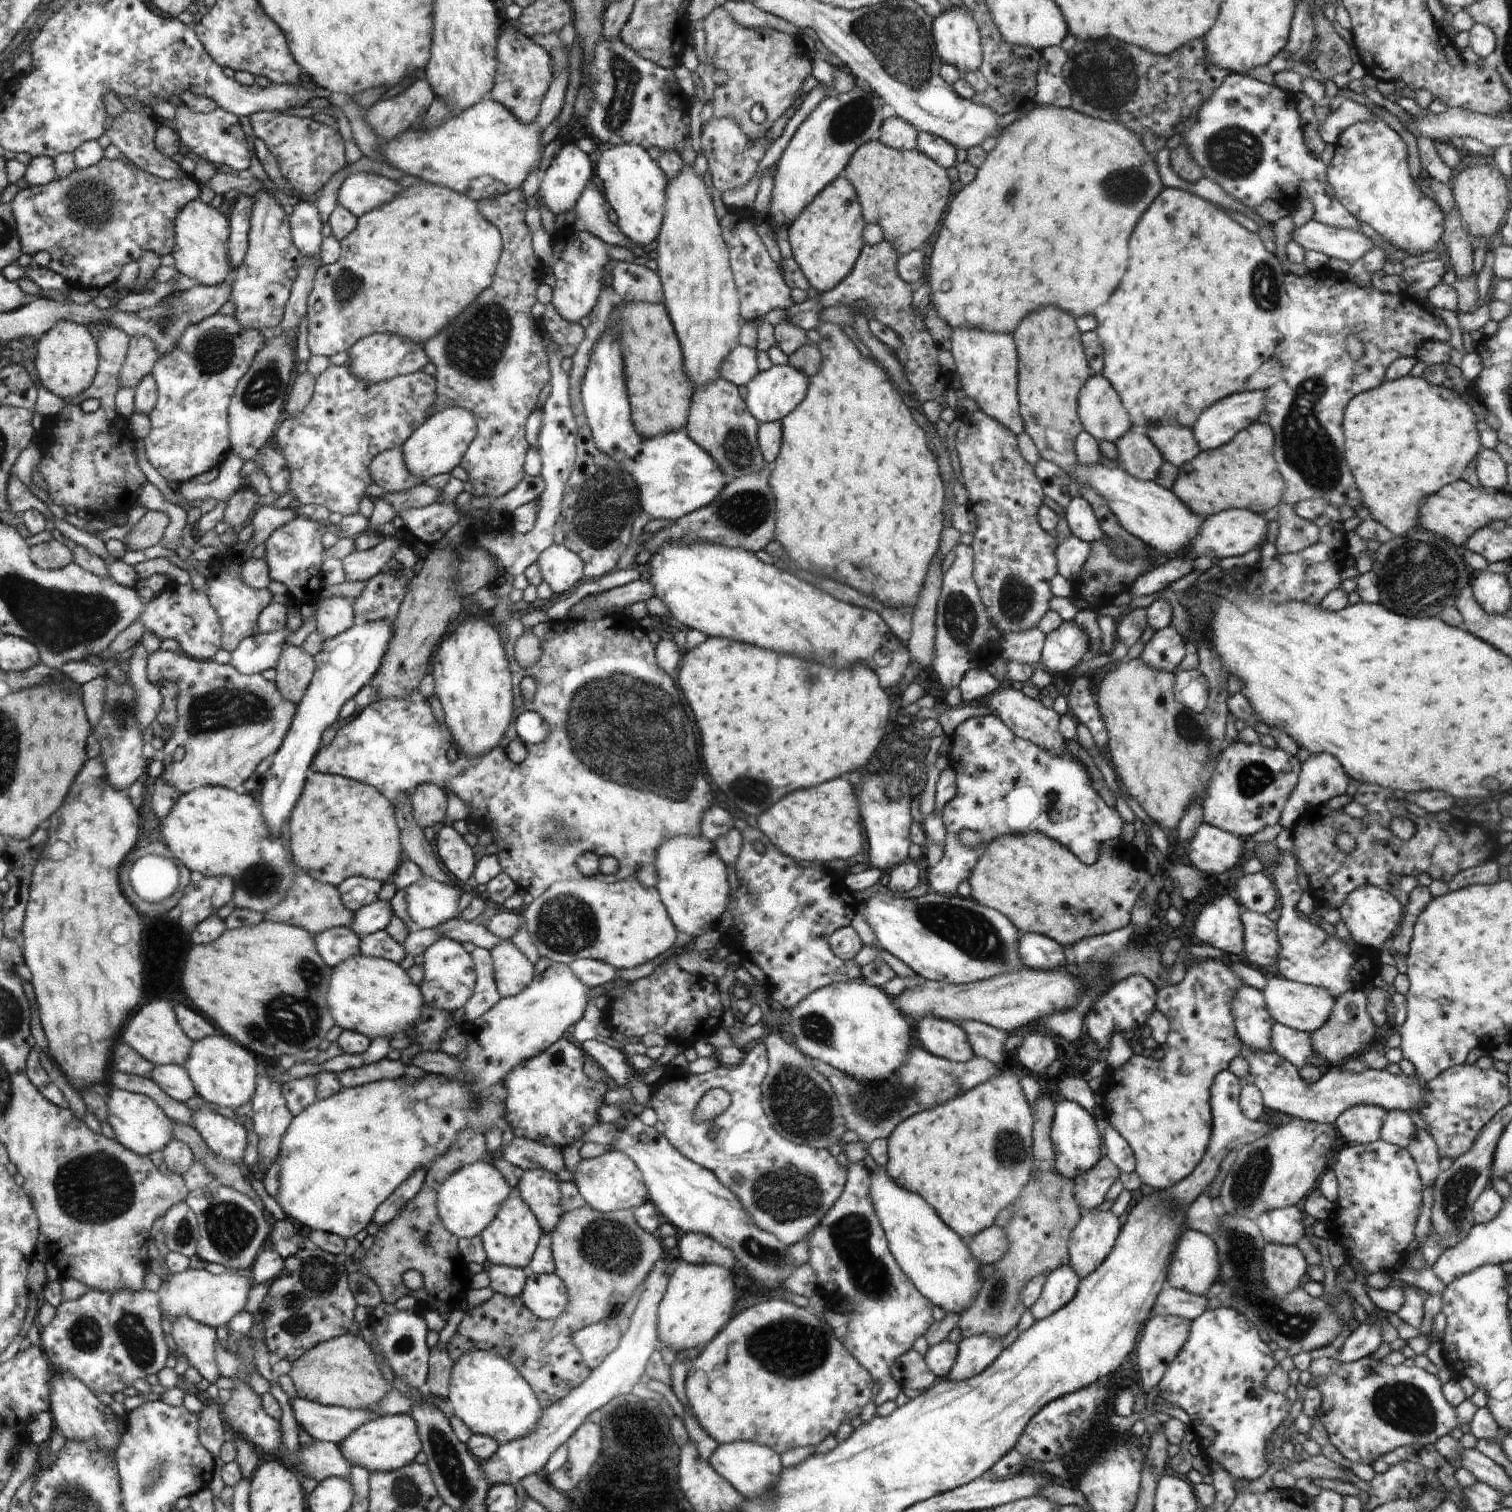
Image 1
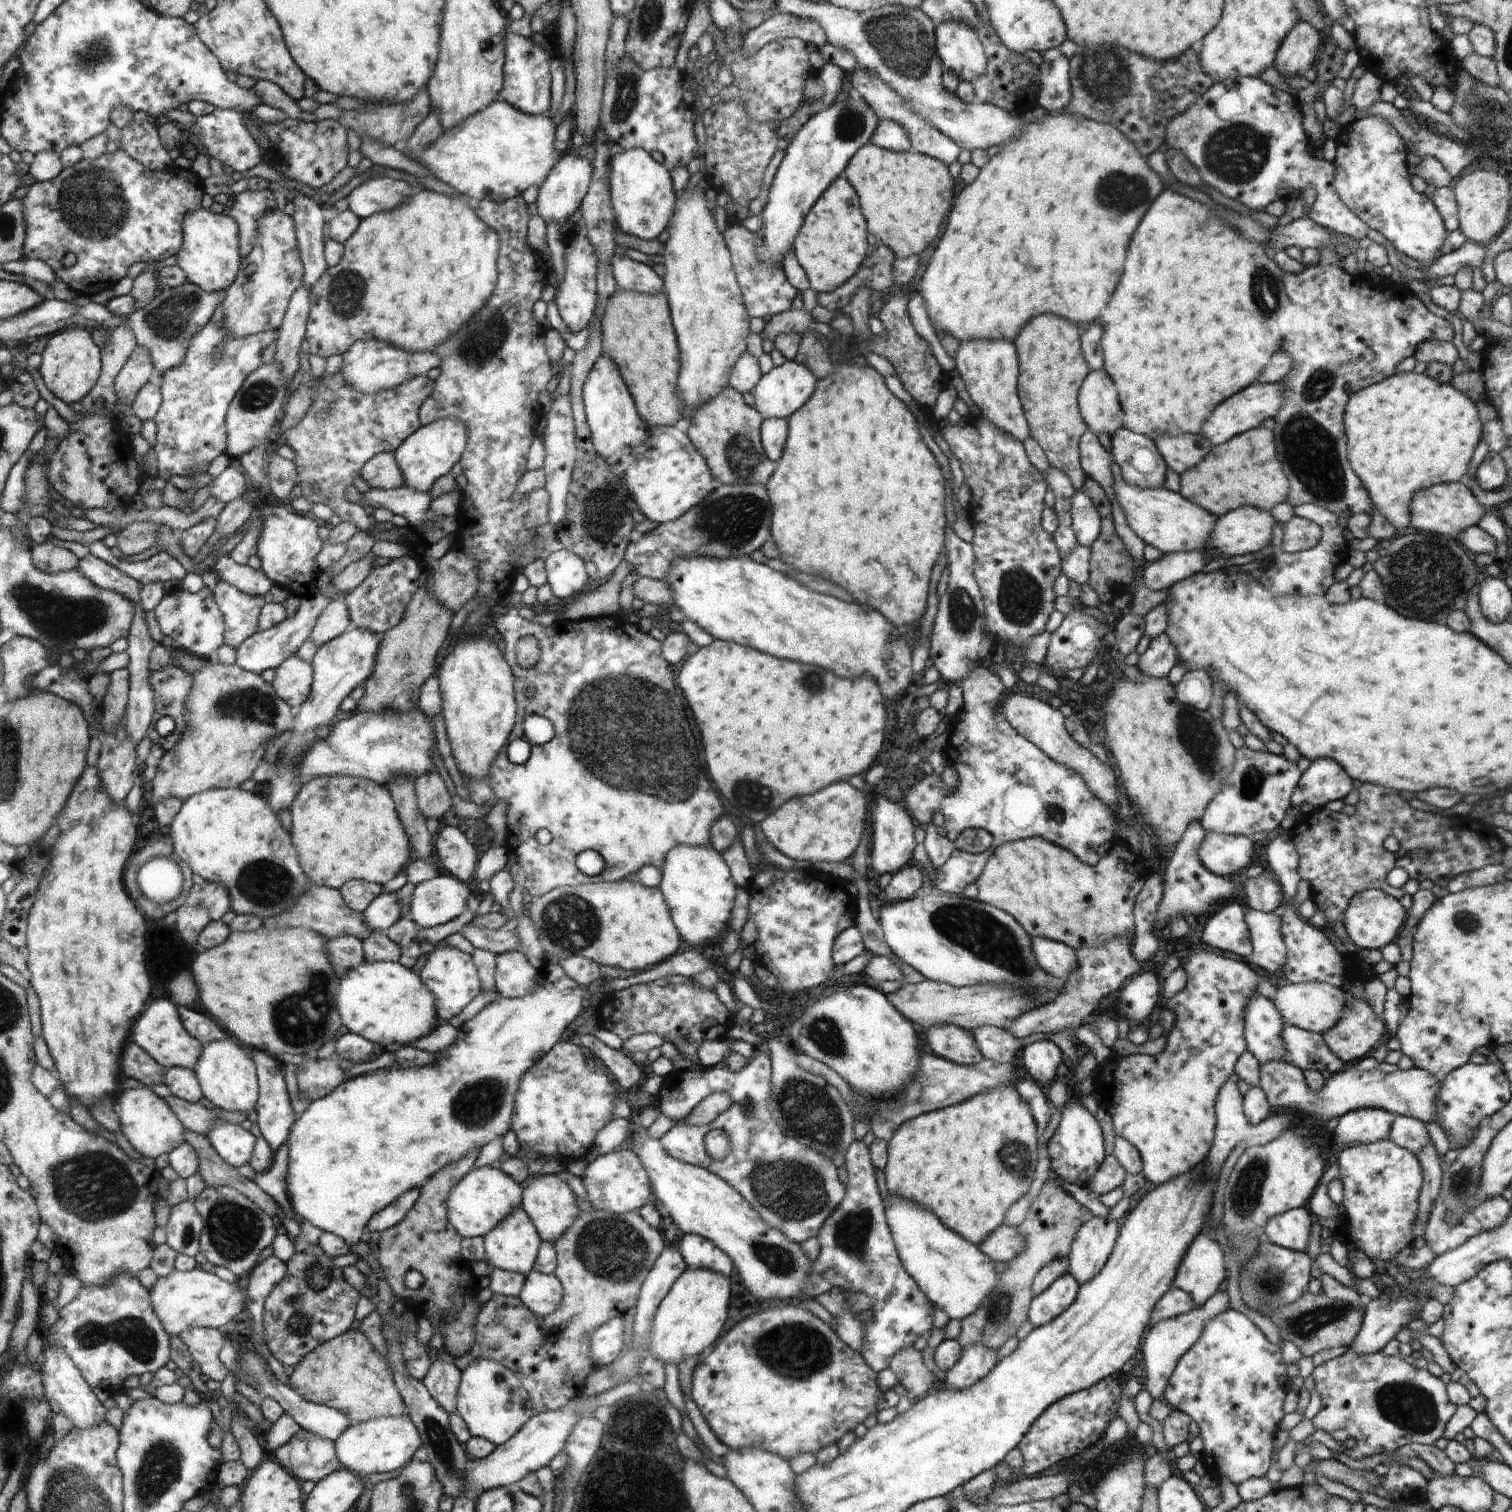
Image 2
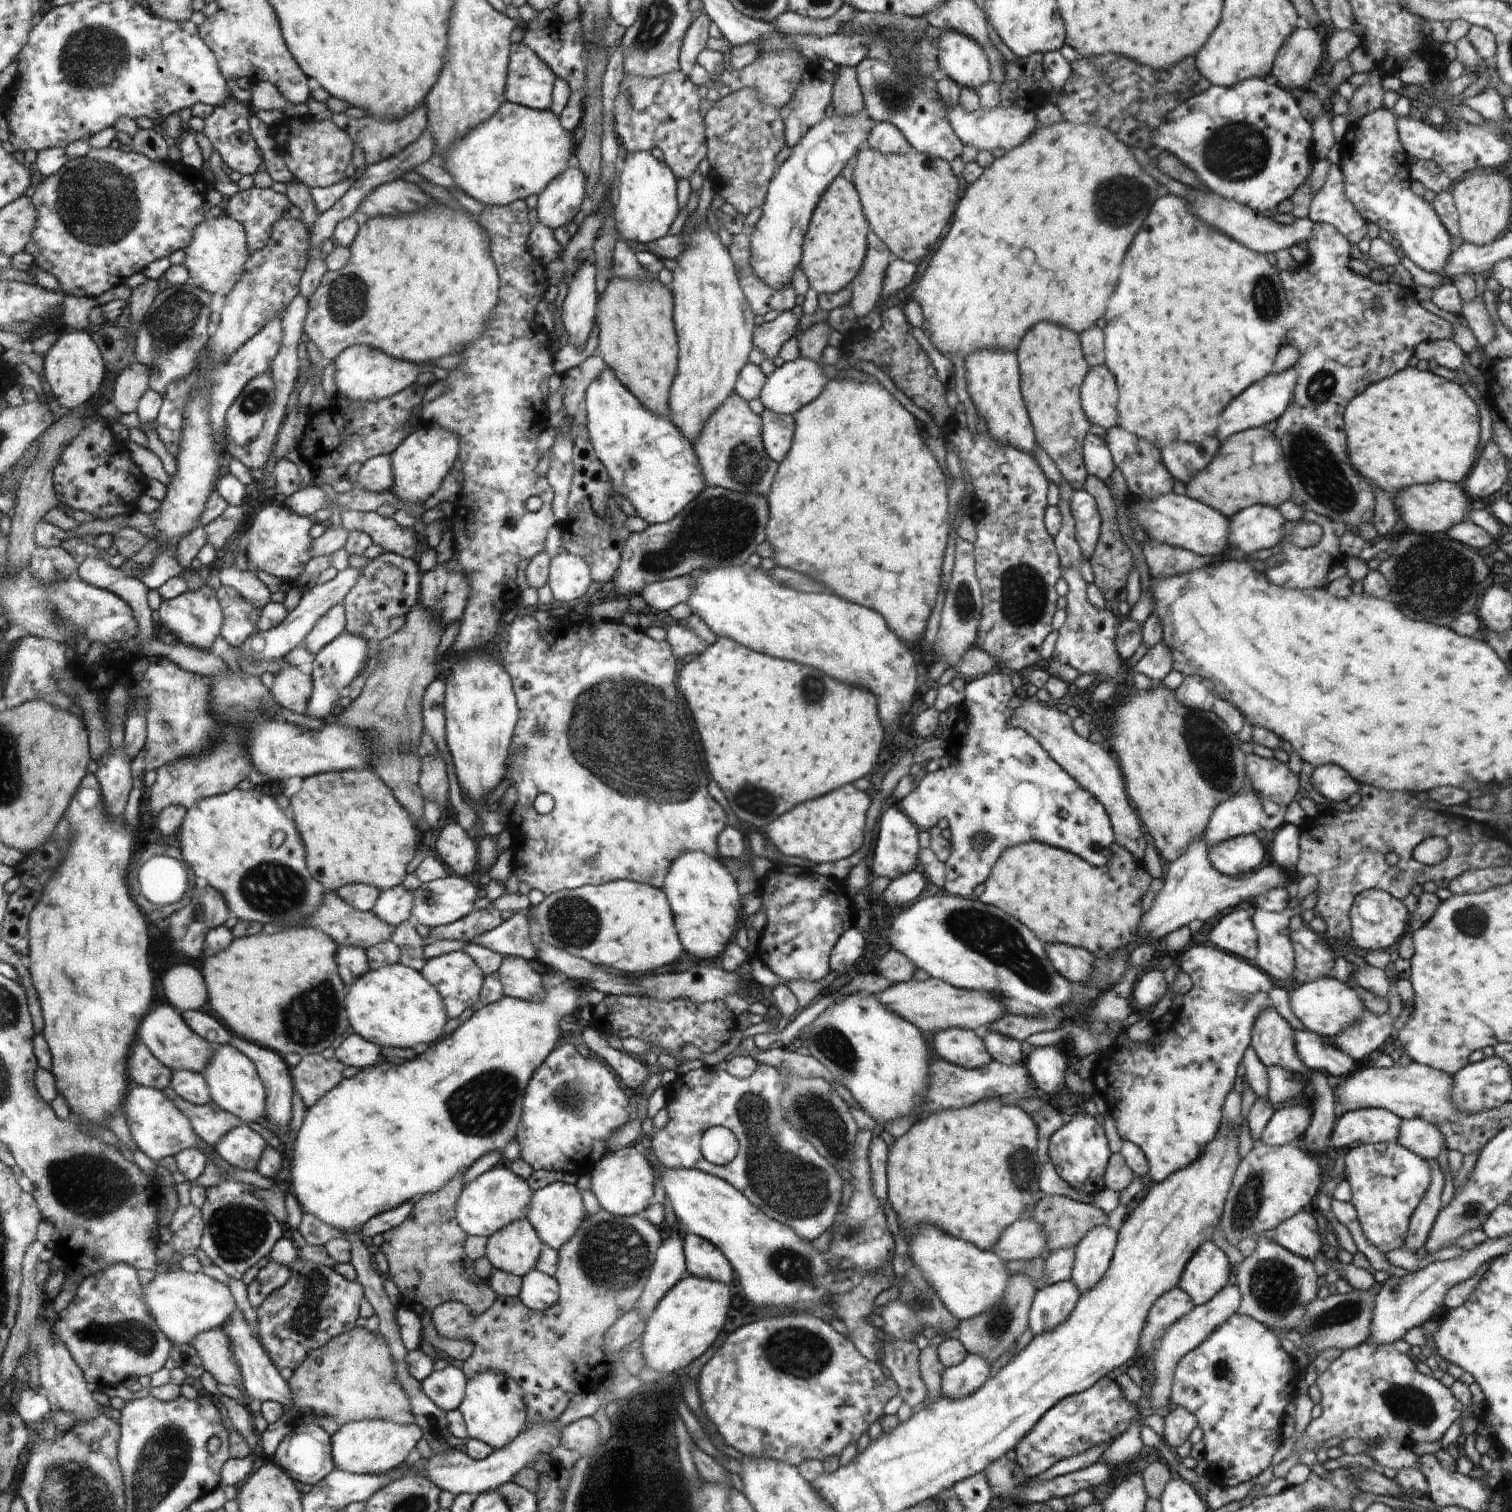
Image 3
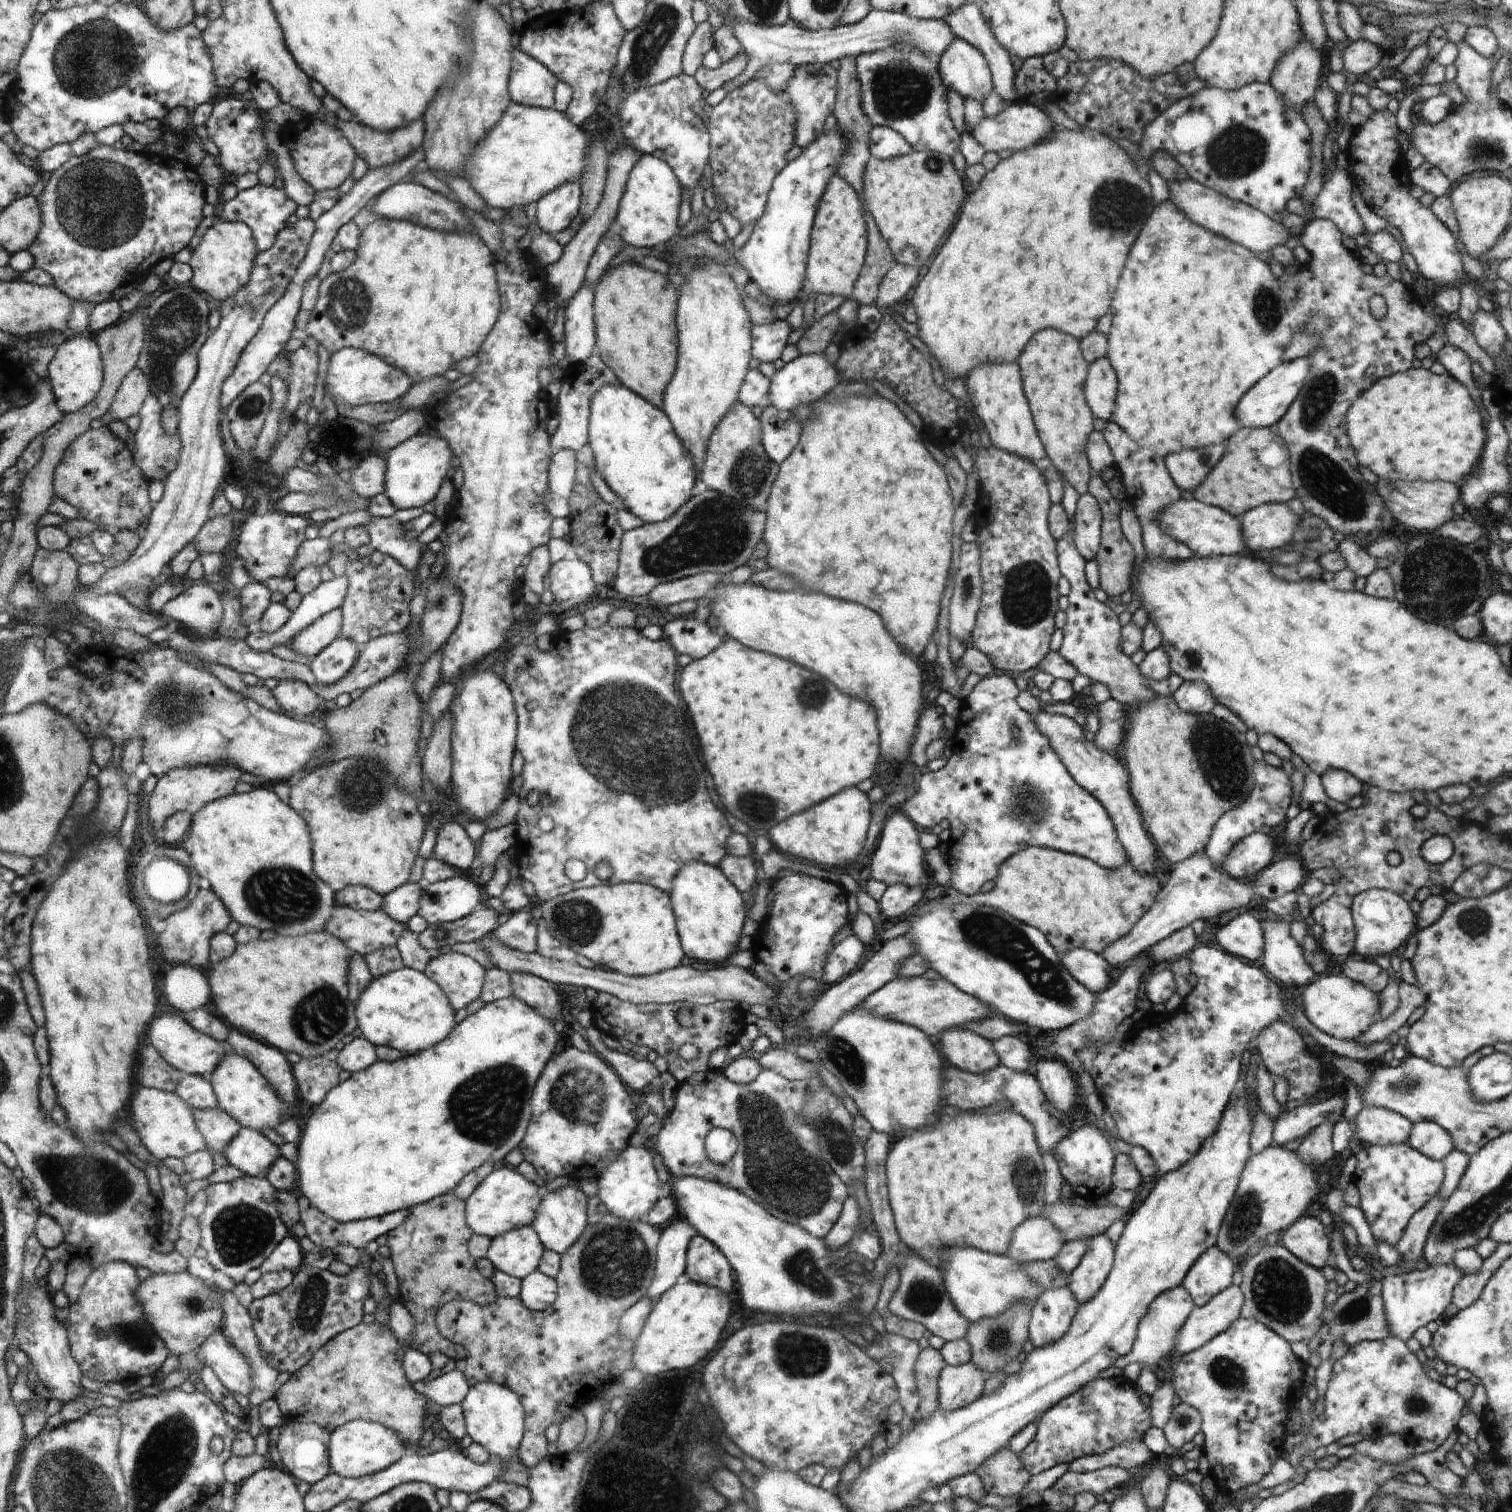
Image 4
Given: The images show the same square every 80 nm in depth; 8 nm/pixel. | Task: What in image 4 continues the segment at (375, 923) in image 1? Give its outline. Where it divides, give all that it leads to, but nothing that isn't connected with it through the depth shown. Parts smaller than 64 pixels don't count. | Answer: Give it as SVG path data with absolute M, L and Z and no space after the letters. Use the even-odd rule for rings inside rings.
M423 882L403 884L396 891L383 896L384 909L393 919L407 923L419 912L419 903L423 894Z

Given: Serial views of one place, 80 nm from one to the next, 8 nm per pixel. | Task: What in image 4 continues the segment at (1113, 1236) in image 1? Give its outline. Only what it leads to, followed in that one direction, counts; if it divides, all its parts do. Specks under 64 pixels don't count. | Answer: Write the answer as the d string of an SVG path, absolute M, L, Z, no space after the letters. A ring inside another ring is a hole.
M1106 1233L1090 1240L1090 1248L1080 1264L1070 1273L1070 1283L1067 1285L1079 1306L1091 1301L1101 1290L1115 1257L1115 1246Z

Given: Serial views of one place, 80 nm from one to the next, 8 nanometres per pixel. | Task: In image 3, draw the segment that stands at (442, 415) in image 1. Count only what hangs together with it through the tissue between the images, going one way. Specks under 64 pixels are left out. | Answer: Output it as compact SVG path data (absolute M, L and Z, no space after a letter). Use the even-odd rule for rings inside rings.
M421 425L418 430L408 434L400 446L391 452L393 470L393 493L404 505L422 505L442 484L444 476L453 466L458 452L458 436L446 429Z

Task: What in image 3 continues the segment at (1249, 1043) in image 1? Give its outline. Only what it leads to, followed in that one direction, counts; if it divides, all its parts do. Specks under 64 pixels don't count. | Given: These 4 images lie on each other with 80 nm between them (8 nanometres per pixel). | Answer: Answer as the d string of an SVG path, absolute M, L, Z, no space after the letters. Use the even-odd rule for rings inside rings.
M1268 1008L1255 1021L1252 1029L1251 1044L1266 1068L1269 1066L1279 1066L1288 1069L1294 1076L1295 1080L1307 1087L1309 1078L1307 1073L1312 1072L1303 1063L1297 1046L1295 1044L1295 1030L1285 1021L1274 1008Z

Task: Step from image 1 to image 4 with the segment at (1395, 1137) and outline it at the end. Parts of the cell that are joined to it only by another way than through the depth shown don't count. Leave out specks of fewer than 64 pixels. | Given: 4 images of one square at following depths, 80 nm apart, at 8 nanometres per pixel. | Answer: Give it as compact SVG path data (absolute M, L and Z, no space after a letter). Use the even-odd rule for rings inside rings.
M1430 1121L1413 1123L1407 1144L1437 1161L1441 1161L1455 1148L1449 1132Z

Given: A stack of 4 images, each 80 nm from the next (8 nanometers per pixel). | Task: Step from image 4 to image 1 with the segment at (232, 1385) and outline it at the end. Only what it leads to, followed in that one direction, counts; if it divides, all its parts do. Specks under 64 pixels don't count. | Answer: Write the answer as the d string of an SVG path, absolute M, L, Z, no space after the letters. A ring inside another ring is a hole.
M178 1316L171 1322L170 1336L174 1347L180 1350L180 1354L186 1357L191 1367L198 1370L204 1380L215 1384L221 1377L213 1349L217 1340L215 1330L188 1316Z

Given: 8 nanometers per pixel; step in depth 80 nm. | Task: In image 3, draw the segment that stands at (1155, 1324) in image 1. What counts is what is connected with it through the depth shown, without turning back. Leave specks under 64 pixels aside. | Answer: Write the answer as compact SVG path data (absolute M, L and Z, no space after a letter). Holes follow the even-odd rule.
M1226 1286L1206 1304L1195 1305L1187 1315L1169 1326L1164 1336L1161 1336L1160 1340L1155 1342L1155 1346L1152 1348L1153 1355L1150 1357L1153 1360L1154 1370L1156 1370L1156 1380L1154 1380L1154 1385L1151 1386L1152 1390L1149 1397L1152 1408L1164 1408L1169 1404L1172 1405L1171 1386L1173 1385L1173 1372L1178 1361L1201 1342L1204 1342L1232 1314L1237 1313L1240 1300L1241 1296L1237 1286Z

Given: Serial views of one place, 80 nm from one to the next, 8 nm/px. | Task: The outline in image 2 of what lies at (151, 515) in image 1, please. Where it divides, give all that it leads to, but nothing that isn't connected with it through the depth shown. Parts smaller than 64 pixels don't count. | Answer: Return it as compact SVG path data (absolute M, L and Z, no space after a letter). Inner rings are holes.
M134 522L122 529L118 535L118 548L124 556L140 554L157 544L159 527L152 522Z

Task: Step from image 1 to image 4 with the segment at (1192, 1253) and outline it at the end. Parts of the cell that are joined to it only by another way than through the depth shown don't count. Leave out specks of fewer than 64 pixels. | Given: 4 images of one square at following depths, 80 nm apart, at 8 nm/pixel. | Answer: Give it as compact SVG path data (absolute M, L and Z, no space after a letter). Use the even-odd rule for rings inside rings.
M1216 1245L1196 1259L1181 1284L1196 1307L1204 1306L1214 1296L1232 1285L1237 1264Z

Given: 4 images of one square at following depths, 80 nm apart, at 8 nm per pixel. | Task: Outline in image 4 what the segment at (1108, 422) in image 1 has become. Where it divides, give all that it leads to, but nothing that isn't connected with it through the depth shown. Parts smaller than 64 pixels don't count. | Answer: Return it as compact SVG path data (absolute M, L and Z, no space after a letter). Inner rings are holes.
M1101 356L1089 365L1084 396L1094 418L1112 421L1118 383L1116 372L1112 372L1112 366L1106 356Z

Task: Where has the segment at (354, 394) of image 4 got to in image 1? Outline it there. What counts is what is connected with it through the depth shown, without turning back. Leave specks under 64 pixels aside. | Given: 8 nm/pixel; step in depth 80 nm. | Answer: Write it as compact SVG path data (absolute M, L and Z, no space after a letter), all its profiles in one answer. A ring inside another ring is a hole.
M388 332L366 336L348 350L347 363L352 371L360 376L360 380L376 383L382 380L391 380L394 376L408 375L412 372L422 370L426 364L430 363L430 358L423 349L422 344L414 340L406 340L404 336L395 336Z

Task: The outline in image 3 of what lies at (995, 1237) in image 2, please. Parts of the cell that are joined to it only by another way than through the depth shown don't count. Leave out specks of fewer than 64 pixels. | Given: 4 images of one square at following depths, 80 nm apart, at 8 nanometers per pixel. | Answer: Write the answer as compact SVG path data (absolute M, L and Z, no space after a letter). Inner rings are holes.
M1030 1216L1012 1223L1003 1235L1000 1235L999 1243L992 1252L997 1253L1004 1262L1026 1261L1038 1257L1048 1258L1050 1252L1047 1247L1048 1237L1045 1235L1045 1230Z

